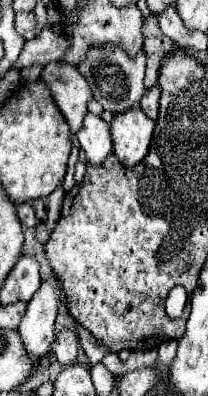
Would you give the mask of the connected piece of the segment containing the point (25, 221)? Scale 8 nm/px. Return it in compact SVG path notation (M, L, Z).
M27 203L17 205L17 217L19 217L19 221L21 221L21 225L23 225L23 227L35 227L35 223L37 223L33 207L31 207L31 205L27 205Z

